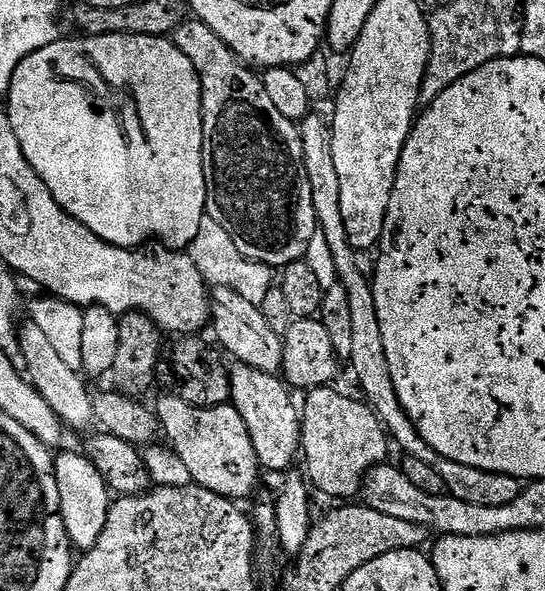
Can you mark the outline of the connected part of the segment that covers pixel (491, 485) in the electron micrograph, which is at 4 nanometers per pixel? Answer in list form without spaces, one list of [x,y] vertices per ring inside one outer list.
[[[312,117],[301,126],[303,140],[303,159],[309,176],[309,184],[313,188],[313,208],[315,221],[321,231],[321,238],[327,241],[331,249],[331,258],[335,261],[335,270],[339,273],[338,285],[345,288],[349,296],[349,312],[353,316],[353,363],[359,373],[359,382],[363,385],[362,397],[366,399],[372,410],[379,416],[388,435],[399,441],[399,446],[410,457],[425,460],[425,464],[433,464],[437,472],[445,479],[447,494],[457,500],[465,500],[465,504],[485,504],[485,508],[501,508],[501,504],[513,504],[521,493],[520,479],[508,474],[485,472],[481,468],[469,468],[465,464],[457,464],[448,458],[441,458],[439,453],[424,440],[411,422],[401,400],[397,396],[397,388],[393,384],[393,376],[389,368],[389,360],[385,352],[385,344],[381,336],[379,323],[379,307],[375,304],[375,286],[371,282],[371,262],[366,253],[355,250],[349,242],[346,232],[347,221],[343,218],[343,201],[341,200],[341,180],[337,176],[337,168],[333,162],[331,147],[331,127],[328,119]]]

